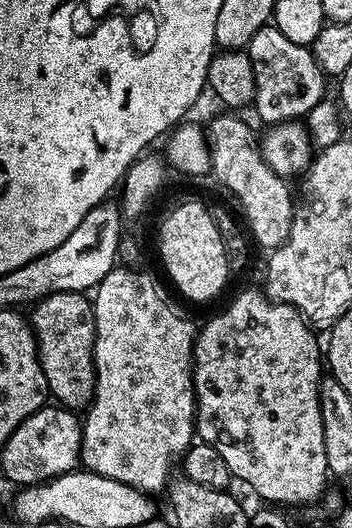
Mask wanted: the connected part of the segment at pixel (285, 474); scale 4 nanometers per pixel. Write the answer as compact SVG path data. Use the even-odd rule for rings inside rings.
M262 290L259 291L243 291L231 304L228 305L224 311L219 311L211 320L208 321L204 327L200 326L198 328L197 334L195 336L195 354L193 356L193 378L195 380L195 426L197 428L197 435L200 440L204 443L211 443L213 449L217 449L217 453L221 453L221 458L225 460L225 465L229 465L232 476L236 480L239 479L243 483L248 483L257 494L263 499L268 499L268 504L271 505L283 505L279 503L311 503L314 501L322 500L325 492L328 490L329 484L327 484L327 479L329 480L329 472L327 470L327 458L325 457L325 429L321 425L321 405L319 404L319 381L321 378L321 372L319 372L319 363L321 367L321 343L315 340L315 335L313 332L312 324L308 323L304 319L302 313L299 312L299 308L290 307L284 303L274 303L272 299L268 299L266 294Z

